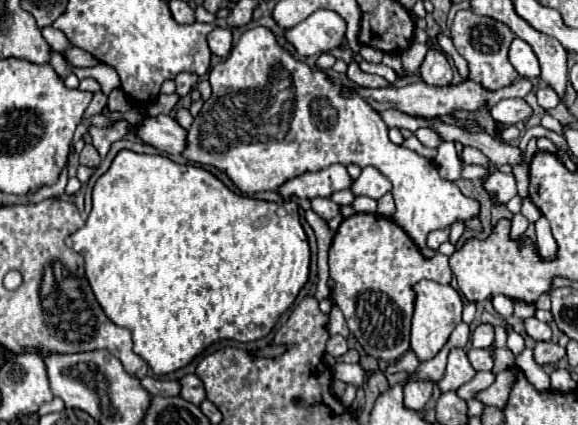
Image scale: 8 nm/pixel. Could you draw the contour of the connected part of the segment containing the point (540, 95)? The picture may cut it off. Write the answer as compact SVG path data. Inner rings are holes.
M551 86L539 88L537 90L537 100L539 100L539 106L545 108L545 110L551 110L551 108L555 108L559 104L559 96Z

